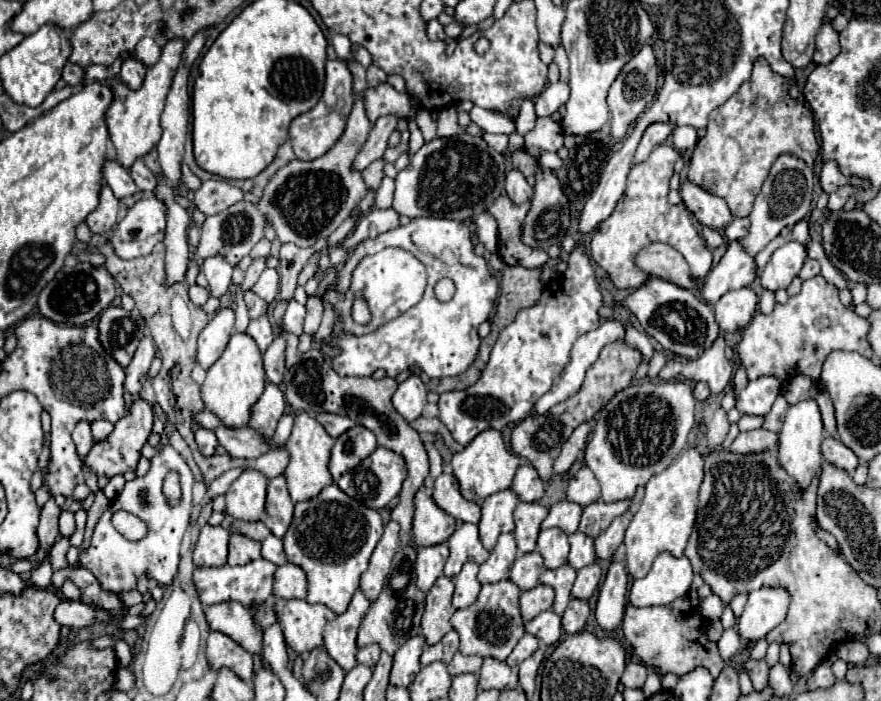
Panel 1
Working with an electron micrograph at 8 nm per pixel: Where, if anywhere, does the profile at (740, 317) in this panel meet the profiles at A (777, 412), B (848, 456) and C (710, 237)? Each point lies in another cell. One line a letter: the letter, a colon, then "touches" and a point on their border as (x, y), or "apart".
A: apart
B: apart
C: apart

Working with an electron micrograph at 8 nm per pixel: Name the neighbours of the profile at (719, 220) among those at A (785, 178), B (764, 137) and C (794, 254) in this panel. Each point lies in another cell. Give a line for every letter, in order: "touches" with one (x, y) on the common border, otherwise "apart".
A: apart
B: touches (714, 195)
C: apart

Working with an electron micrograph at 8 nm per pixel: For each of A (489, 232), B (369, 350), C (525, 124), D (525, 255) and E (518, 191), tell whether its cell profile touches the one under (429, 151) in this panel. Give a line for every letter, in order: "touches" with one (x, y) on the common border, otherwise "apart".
A: touches (480, 214)
B: touches (439, 217)
C: apart
D: touches (494, 201)
E: touches (504, 183)

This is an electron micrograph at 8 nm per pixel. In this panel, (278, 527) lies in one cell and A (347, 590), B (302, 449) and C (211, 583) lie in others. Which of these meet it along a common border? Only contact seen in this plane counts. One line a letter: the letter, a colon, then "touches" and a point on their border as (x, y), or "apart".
A: touches (291, 521)
B: touches (287, 488)
C: apart

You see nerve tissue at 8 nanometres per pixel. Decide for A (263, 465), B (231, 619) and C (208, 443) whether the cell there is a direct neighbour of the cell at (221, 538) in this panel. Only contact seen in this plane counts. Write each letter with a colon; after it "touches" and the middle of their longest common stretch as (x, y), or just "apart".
A: apart
B: apart
C: apart

